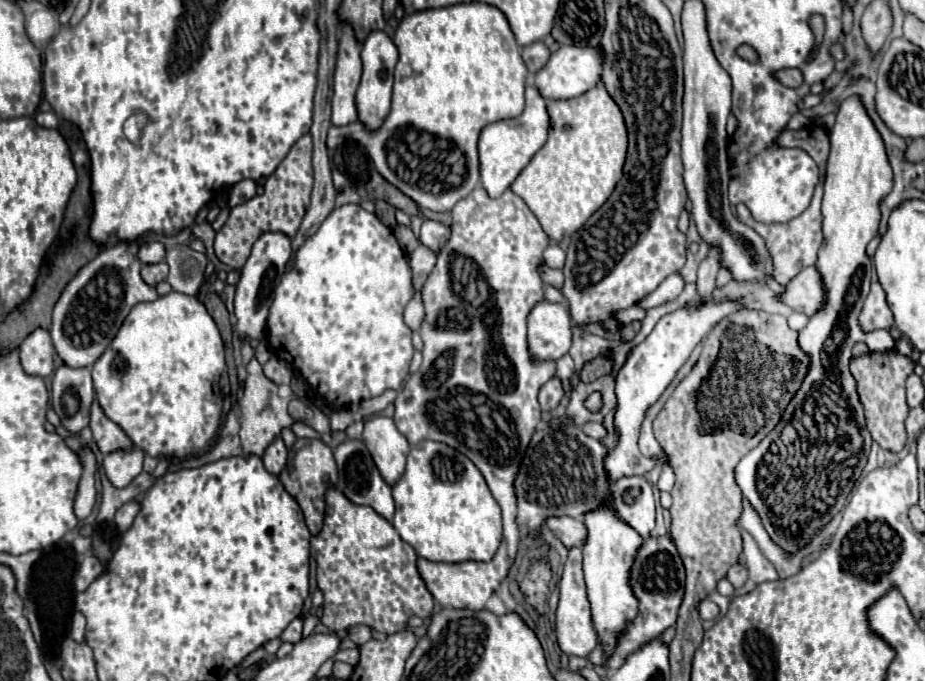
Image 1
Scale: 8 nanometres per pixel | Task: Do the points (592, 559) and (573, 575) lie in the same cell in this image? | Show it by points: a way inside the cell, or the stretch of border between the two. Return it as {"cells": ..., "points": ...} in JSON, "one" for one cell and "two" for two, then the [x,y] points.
{"cells":"two","points":[[581,548],[584,580],[586,583],[588,598],[592,609],[592,624],[594,624],[597,635],[599,636],[599,643]]}

